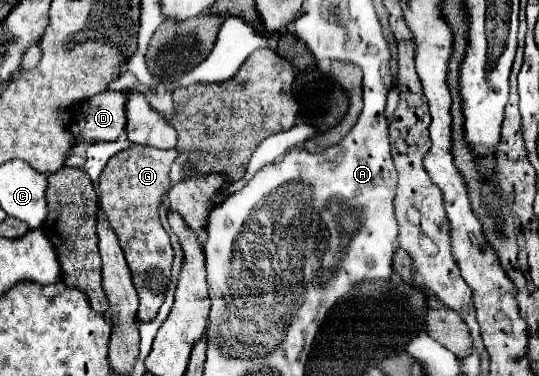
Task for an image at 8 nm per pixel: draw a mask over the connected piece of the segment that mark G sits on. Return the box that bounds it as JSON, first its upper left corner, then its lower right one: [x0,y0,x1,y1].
[100,144,180,322]

